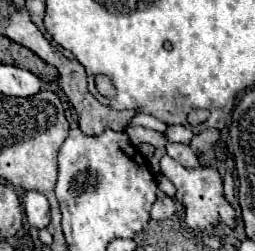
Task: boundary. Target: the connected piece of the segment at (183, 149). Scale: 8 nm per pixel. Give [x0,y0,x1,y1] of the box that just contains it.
[166,142,200,170]

